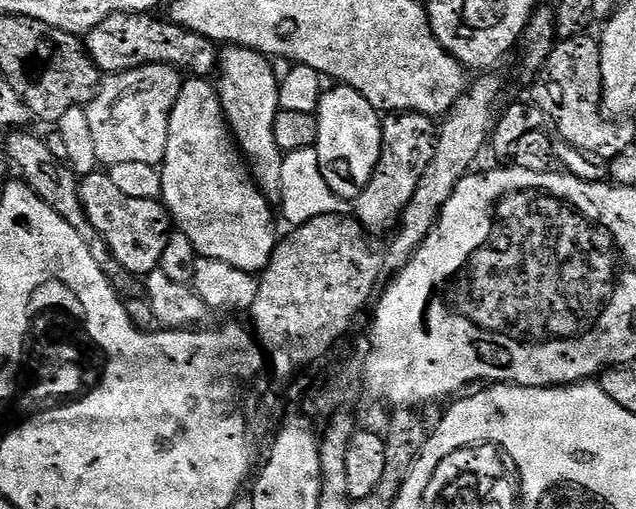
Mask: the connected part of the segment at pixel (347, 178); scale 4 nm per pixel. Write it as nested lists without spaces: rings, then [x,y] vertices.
[[[332,86],[320,97],[320,104],[316,107],[316,121],[318,122],[317,142],[314,150],[318,154],[318,166],[322,170],[322,178],[326,178],[326,186],[334,190],[336,197],[344,202],[354,202],[366,190],[374,170],[378,166],[378,158],[382,154],[382,116],[377,112],[358,90],[343,86]]]

